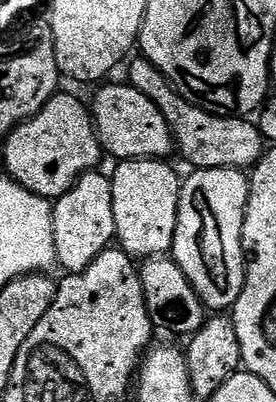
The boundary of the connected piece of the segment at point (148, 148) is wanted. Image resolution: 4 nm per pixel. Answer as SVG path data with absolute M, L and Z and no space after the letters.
M110 82L96 88L97 96L91 102L93 126L97 129L97 139L106 156L114 155L114 160L122 159L165 159L168 151L174 150L173 134L159 109L139 89L130 87L128 82Z

